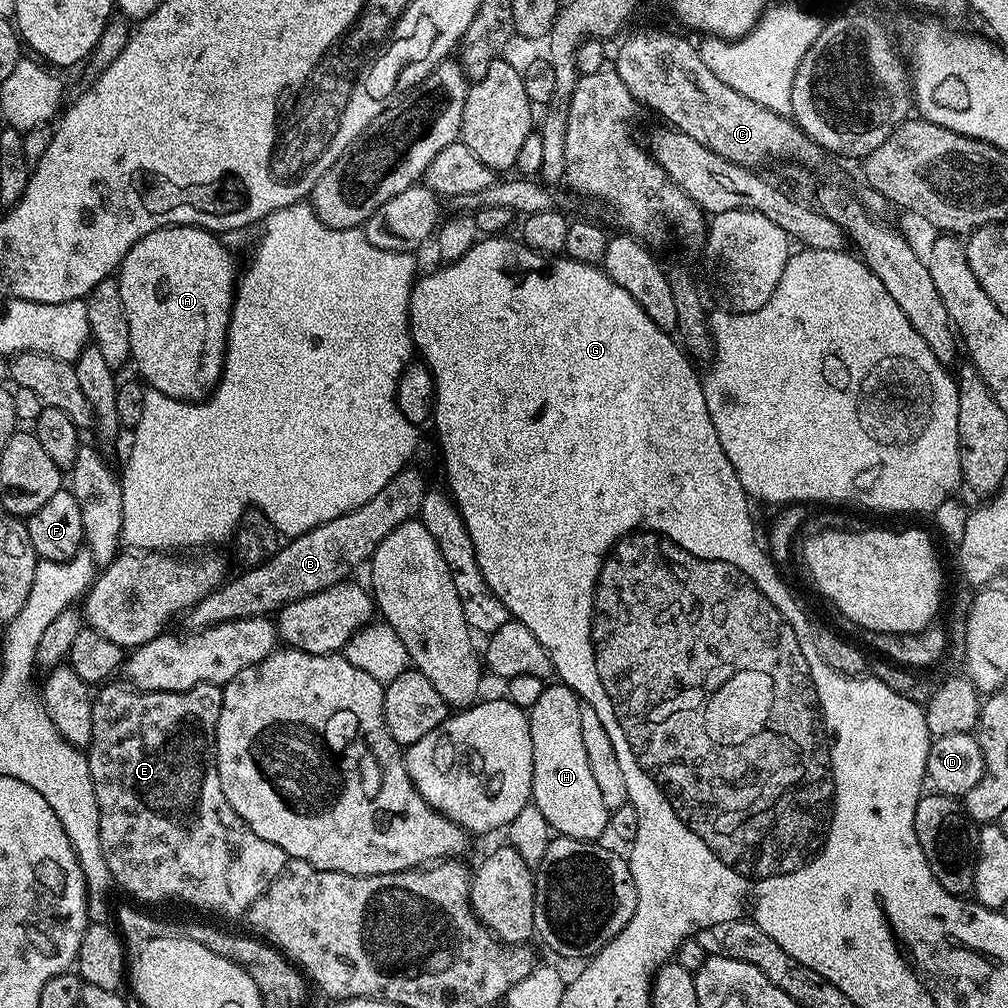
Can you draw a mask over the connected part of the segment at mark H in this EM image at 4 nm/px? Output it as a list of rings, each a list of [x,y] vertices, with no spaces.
[[[552,683],[542,690],[538,702],[527,709],[530,742],[534,746],[531,803],[542,810],[542,818],[546,818],[553,833],[596,842],[601,839],[600,835],[608,832],[610,809],[602,802],[586,758],[586,745],[582,742],[582,701],[573,688]]]

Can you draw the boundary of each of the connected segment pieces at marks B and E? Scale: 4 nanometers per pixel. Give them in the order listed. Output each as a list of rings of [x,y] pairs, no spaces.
[[[406,466],[393,478],[370,502],[350,510],[322,526],[301,536],[293,536],[258,568],[241,571],[241,576],[225,579],[219,588],[215,588],[202,602],[188,609],[186,619],[188,628],[199,630],[222,622],[241,620],[251,616],[267,617],[284,605],[298,598],[306,598],[315,592],[326,590],[335,584],[345,583],[348,576],[360,563],[371,557],[374,549],[402,522],[419,517],[420,507],[426,493],[424,476],[413,466]]]
[[[116,682],[105,683],[95,693],[92,702],[92,742],[86,749],[86,755],[90,778],[94,782],[94,798],[98,798],[98,838],[102,838],[102,858],[106,858],[106,866],[115,887],[119,891],[121,888],[122,891],[129,892],[133,901],[144,906],[168,904],[171,900],[177,900],[180,904],[189,904],[190,907],[201,908],[204,912],[243,917],[250,905],[268,889],[270,882],[279,878],[290,857],[284,853],[282,846],[274,846],[274,842],[258,838],[258,834],[254,834],[254,830],[250,830],[246,821],[236,813],[234,806],[226,802],[226,794],[222,794],[222,782],[218,778],[216,765],[216,727],[224,697],[221,685],[199,684],[185,692],[141,692],[124,682],[112,683]]]

